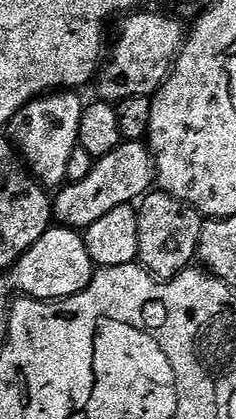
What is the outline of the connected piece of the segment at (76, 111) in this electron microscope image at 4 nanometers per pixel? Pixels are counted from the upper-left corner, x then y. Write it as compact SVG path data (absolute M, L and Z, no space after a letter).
M54 91L30 101L23 110L25 122L21 125L21 149L29 160L32 176L46 186L66 184L65 176L69 173L73 152L78 151L82 140L82 118L87 105L81 102L81 95L77 91Z

